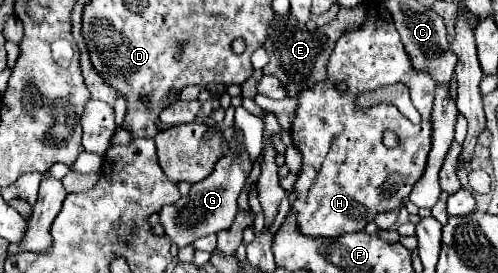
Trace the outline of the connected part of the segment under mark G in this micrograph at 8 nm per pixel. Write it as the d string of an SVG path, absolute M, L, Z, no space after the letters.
M228 132L224 134L224 140L226 140L226 152L214 164L212 174L206 176L204 180L192 184L188 198L182 196L178 202L162 208L162 212L160 212L160 224L164 226L166 234L174 240L174 244L178 248L192 244L200 236L216 234L220 230L230 228L236 214L238 214L238 202L236 200L246 186L248 174L252 170L252 160L250 160L246 146L236 142Z

